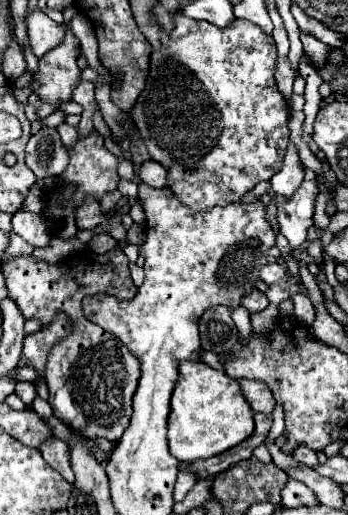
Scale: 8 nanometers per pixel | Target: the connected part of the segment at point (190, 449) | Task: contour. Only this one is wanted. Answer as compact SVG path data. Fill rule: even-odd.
M183 360L179 378L171 394L171 412L167 422L169 452L181 462L217 456L253 434L253 414L245 404L239 382L225 372L213 370L201 360Z

